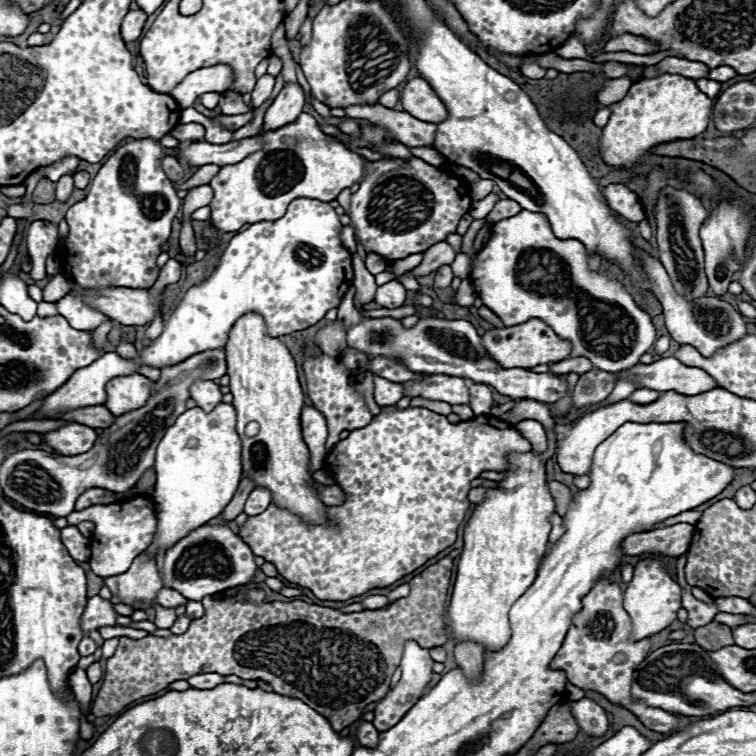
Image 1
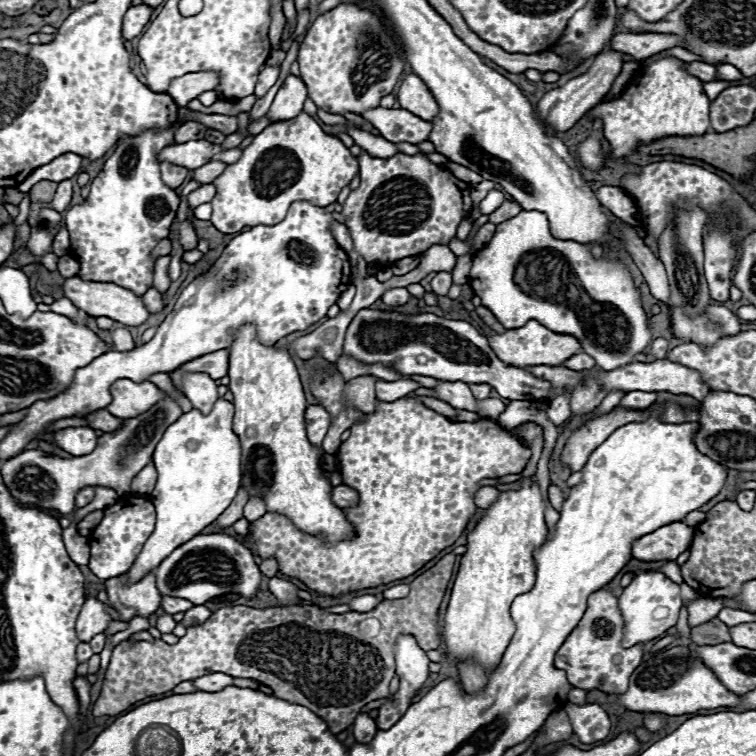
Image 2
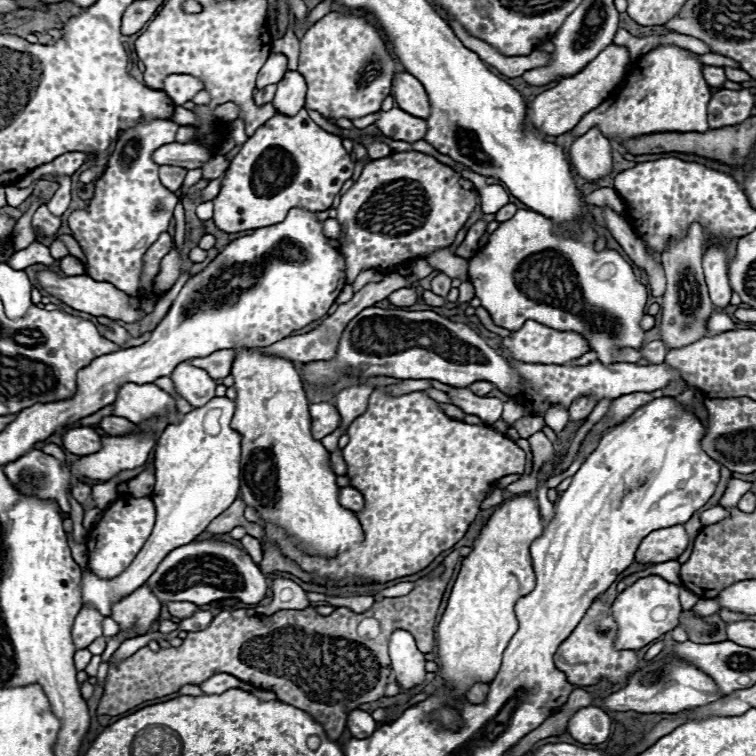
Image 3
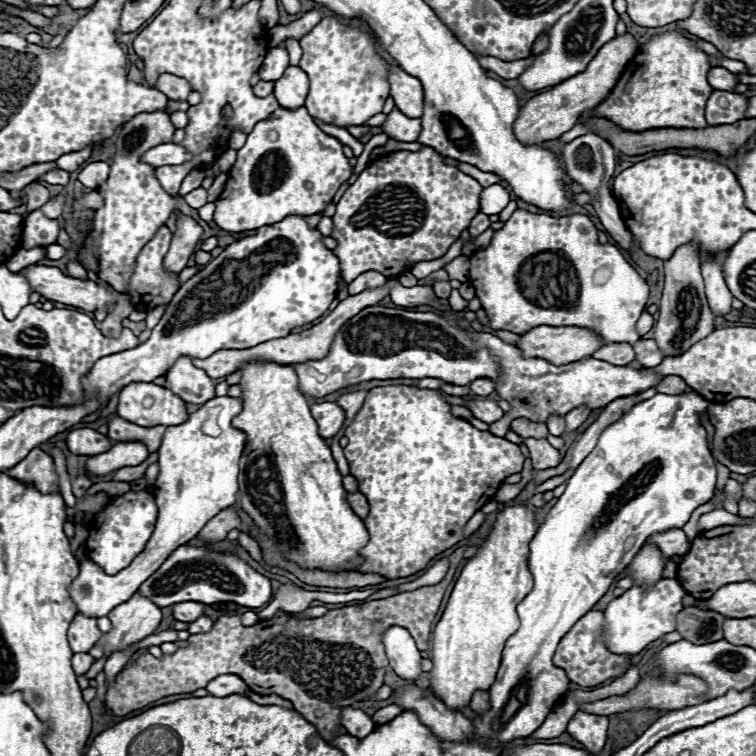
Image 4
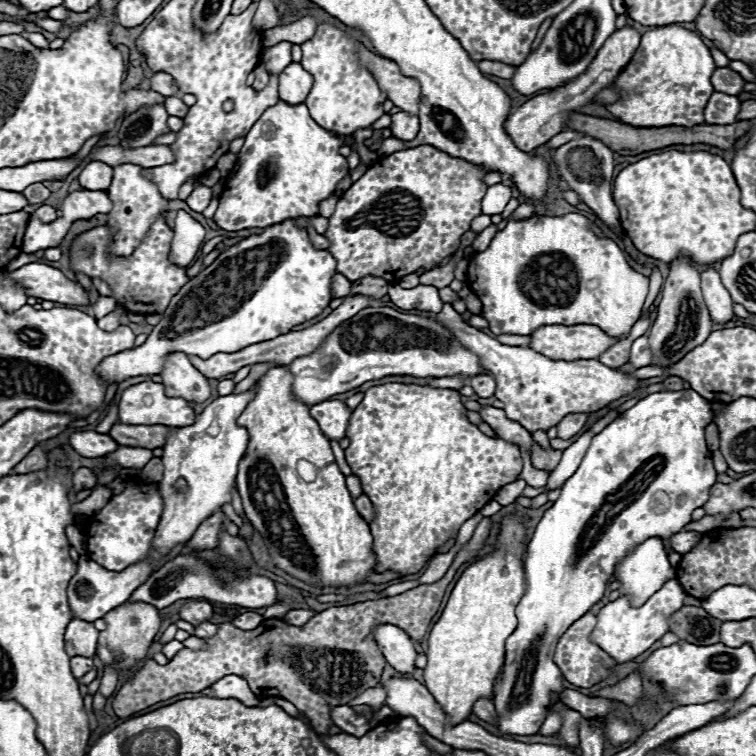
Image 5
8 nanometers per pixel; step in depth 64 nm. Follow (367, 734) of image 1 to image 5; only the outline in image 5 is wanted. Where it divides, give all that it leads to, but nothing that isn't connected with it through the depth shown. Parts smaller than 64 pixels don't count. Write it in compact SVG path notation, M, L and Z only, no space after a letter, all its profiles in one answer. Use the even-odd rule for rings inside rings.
M332 706L332 722L352 736L364 736L370 730L368 720L356 714L350 706Z

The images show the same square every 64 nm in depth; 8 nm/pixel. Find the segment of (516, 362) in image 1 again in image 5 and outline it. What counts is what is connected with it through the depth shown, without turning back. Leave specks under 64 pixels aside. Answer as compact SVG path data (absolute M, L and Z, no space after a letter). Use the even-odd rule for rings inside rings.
M578 324L578 326L542 326L532 334L530 348L536 352L556 358L556 360L576 360L576 358L598 358L620 338L604 334L598 326Z

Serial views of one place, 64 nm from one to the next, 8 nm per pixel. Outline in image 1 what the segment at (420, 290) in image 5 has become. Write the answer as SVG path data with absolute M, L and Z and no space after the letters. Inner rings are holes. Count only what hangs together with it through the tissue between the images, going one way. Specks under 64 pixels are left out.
M396 280L380 286L374 298L374 302L378 302L384 308L400 308L404 300L406 300L406 288Z

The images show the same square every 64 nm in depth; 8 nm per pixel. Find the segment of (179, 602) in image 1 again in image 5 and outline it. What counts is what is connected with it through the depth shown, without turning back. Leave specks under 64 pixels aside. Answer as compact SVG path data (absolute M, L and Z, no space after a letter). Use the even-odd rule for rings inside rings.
M188 602L180 610L180 618L190 622L192 626L198 626L202 622L208 622L214 614L214 608L208 602Z

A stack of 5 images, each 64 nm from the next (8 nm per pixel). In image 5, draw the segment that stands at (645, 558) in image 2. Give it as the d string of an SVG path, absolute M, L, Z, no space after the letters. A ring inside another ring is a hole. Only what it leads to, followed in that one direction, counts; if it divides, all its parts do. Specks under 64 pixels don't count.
M678 532L670 538L670 548L678 554L686 554L688 550L694 550L700 542L702 534L700 532Z

